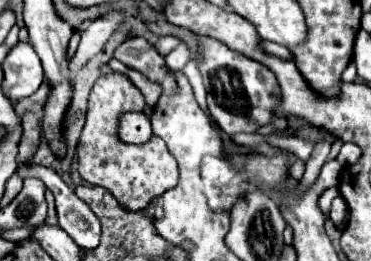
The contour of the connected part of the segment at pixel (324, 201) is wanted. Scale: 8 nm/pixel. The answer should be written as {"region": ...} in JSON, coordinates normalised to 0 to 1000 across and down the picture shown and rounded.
{"region":[[[889,716],[889,724],[879,724],[879,732],[863,747],[857,785],[863,785],[863,801],[873,808],[873,824],[884,824],[884,808],[889,808],[889,778],[895,778],[895,762],[911,755],[911,747],[916,747],[916,739],[911,739],[906,716]]]}

